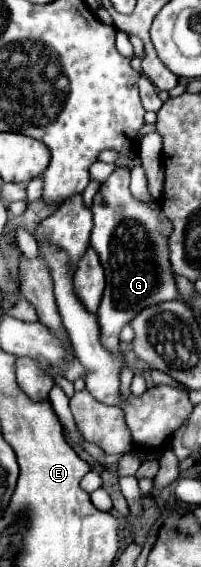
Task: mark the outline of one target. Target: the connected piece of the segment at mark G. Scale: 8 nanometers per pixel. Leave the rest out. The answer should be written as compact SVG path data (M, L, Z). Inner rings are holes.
M115 169L101 185L93 199L93 231L91 247L101 259L105 269L107 287L97 311L101 327L101 343L107 351L121 359L121 371L127 369L127 361L119 349L121 329L145 307L177 299L177 287L169 265L167 239L159 233L159 211L133 199L129 193L129 171Z

